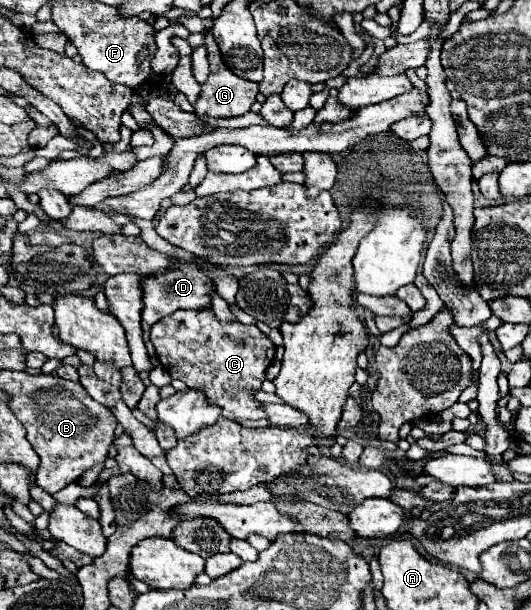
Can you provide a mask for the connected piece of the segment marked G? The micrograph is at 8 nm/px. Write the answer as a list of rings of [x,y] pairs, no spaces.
[[[206,32],[206,50],[208,50],[208,62],[210,62],[210,76],[208,82],[202,86],[200,96],[194,104],[194,112],[198,114],[206,114],[206,116],[214,116],[214,118],[230,118],[230,116],[240,116],[250,112],[250,106],[256,102],[256,94],[258,94],[258,84],[238,78],[232,70],[228,70],[228,66],[222,62],[220,50],[214,42],[214,36],[210,32]]]

